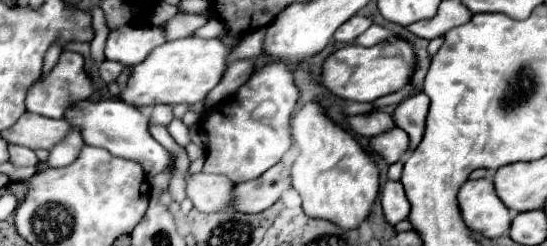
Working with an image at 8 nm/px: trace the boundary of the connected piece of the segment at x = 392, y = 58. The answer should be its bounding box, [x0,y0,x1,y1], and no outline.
[323,38,417,102]

